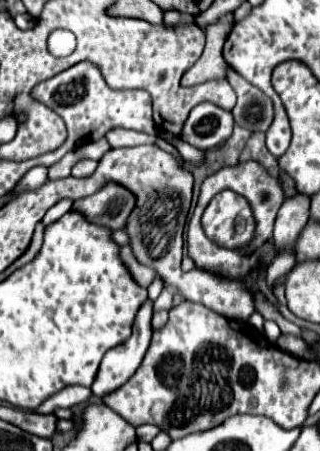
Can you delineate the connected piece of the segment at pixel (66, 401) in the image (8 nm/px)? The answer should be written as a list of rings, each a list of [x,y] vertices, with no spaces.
[[[66,386],[58,394],[50,396],[46,402],[42,402],[36,408],[36,412],[48,414],[48,412],[56,412],[58,408],[72,408],[72,406],[76,406],[80,402],[86,402],[90,396],[92,396],[90,388],[84,388],[84,386]]]

